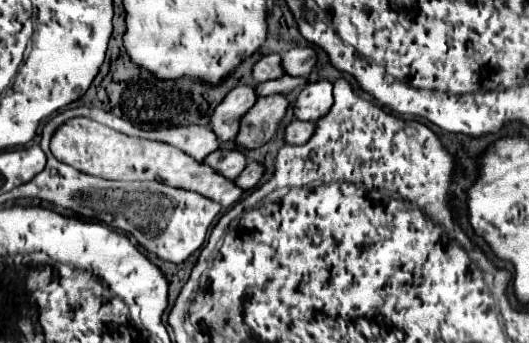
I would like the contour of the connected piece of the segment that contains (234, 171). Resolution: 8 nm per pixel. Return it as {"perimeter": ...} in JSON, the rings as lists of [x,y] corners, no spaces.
{"perimeter":[[[217,149],[205,157],[205,163],[217,169],[225,177],[239,177],[247,165],[247,157],[239,149]]]}

